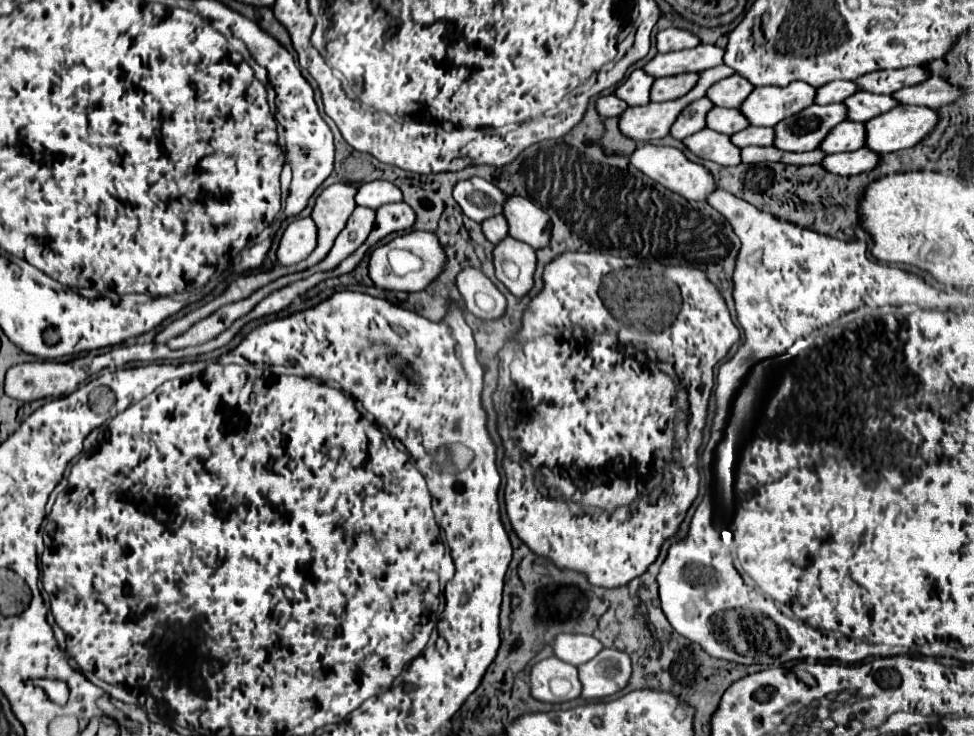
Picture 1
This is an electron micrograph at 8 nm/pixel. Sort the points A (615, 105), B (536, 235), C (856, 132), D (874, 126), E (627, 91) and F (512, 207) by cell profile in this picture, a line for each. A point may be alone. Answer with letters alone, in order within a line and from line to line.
A
B F
C
D
E

